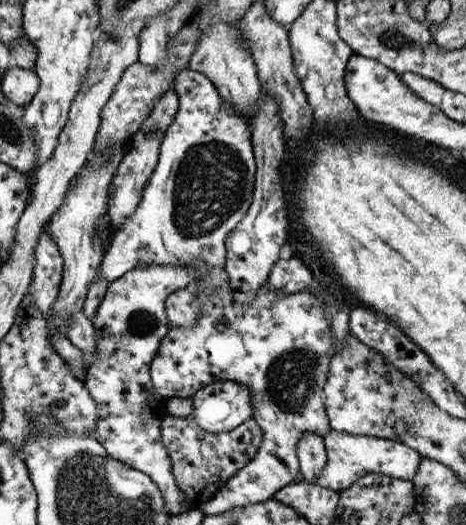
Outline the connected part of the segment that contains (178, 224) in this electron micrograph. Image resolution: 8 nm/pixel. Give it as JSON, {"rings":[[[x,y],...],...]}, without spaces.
{"rings":[[[190,68],[180,70],[173,84],[179,96],[179,107],[159,146],[156,168],[143,190],[138,210],[118,232],[112,232],[97,276],[114,282],[139,264],[195,267],[201,264],[204,271],[196,275],[188,289],[211,295],[216,292],[216,287],[201,281],[208,278],[211,270],[224,269],[227,234],[235,229],[253,201],[256,159],[251,121],[220,98],[215,84],[206,75]]]}

